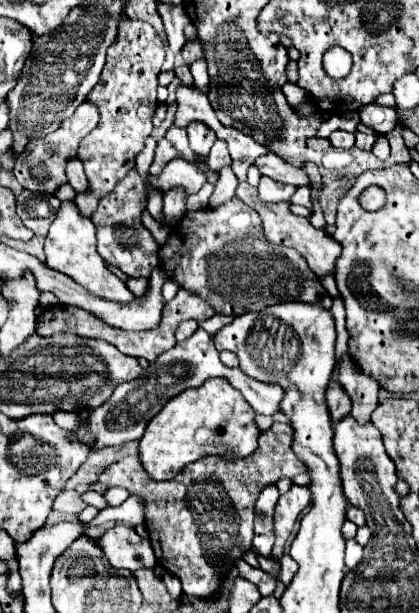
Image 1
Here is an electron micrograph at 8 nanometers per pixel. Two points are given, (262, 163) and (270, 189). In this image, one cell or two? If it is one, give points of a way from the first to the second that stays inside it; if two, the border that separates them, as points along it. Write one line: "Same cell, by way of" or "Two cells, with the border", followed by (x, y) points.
Two cells, with the border (262, 175), (269, 176), (269, 178), (278, 180), (279, 182), (289, 183), (290, 185), (294, 185), (294, 187), (298, 187)

